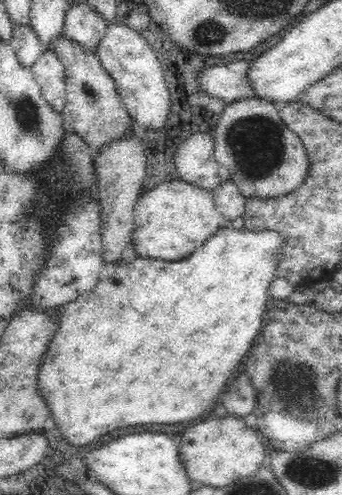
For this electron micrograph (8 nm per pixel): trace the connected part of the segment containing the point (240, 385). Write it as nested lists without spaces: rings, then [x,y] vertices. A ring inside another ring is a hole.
[[[246,374],[237,376],[227,392],[221,396],[221,402],[225,404],[227,408],[227,414],[233,415],[234,417],[247,416],[252,414],[253,406],[256,403],[256,392],[252,387],[251,381]]]

